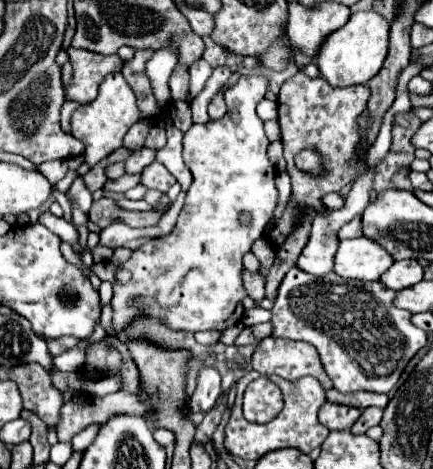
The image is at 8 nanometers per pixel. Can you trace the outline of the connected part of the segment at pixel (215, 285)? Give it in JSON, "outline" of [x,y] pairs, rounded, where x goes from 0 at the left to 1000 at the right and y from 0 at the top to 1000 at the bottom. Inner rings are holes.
{"outline":[[[561,162],[547,171],[543,183],[520,192],[524,213],[524,247],[478,264],[446,264],[423,290],[423,341],[446,371],[446,392],[432,409],[427,439],[413,456],[404,490],[381,507],[339,512],[312,542],[279,567],[284,576],[303,580],[303,597],[293,606],[275,606],[266,584],[270,567],[256,559],[219,559],[210,567],[215,584],[233,597],[252,597],[261,606],[261,682],[256,699],[270,716],[293,691],[303,691],[321,674],[349,674],[372,682],[395,704],[520,704],[538,691],[520,691],[529,682],[557,687],[561,682],[561,635],[566,610],[557,601],[561,580],[561,546],[580,533],[584,516],[607,503],[612,478],[626,469],[644,405],[635,401],[635,358],[617,337],[621,299],[607,281],[607,256],[589,243],[594,222],[607,213],[617,196],[617,171],[607,162]],[[557,452],[580,452],[584,473],[566,482],[552,473]]]}

